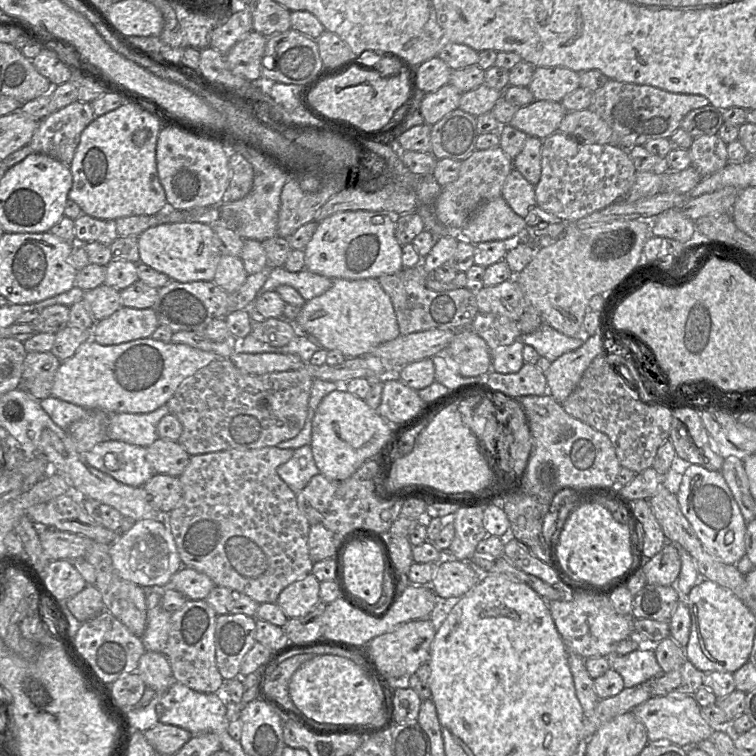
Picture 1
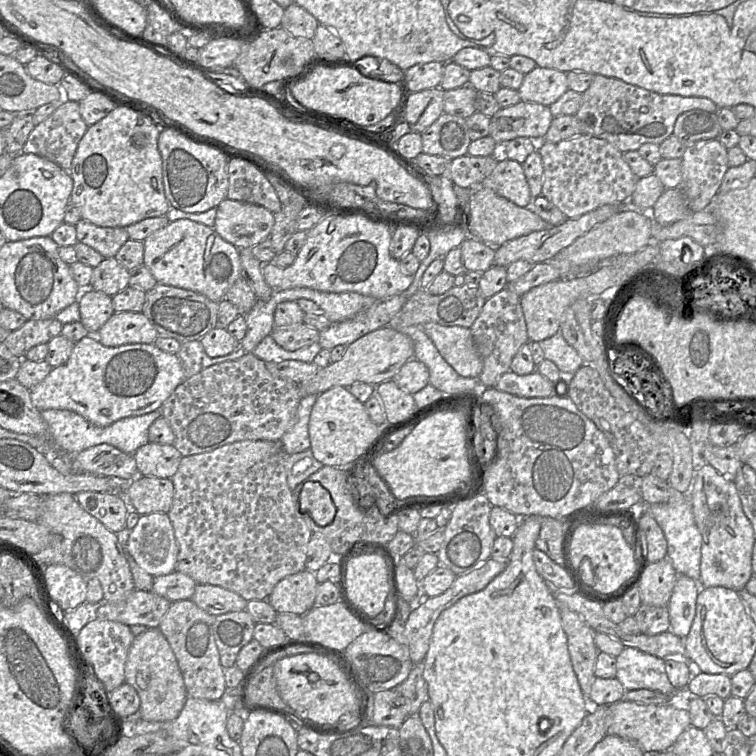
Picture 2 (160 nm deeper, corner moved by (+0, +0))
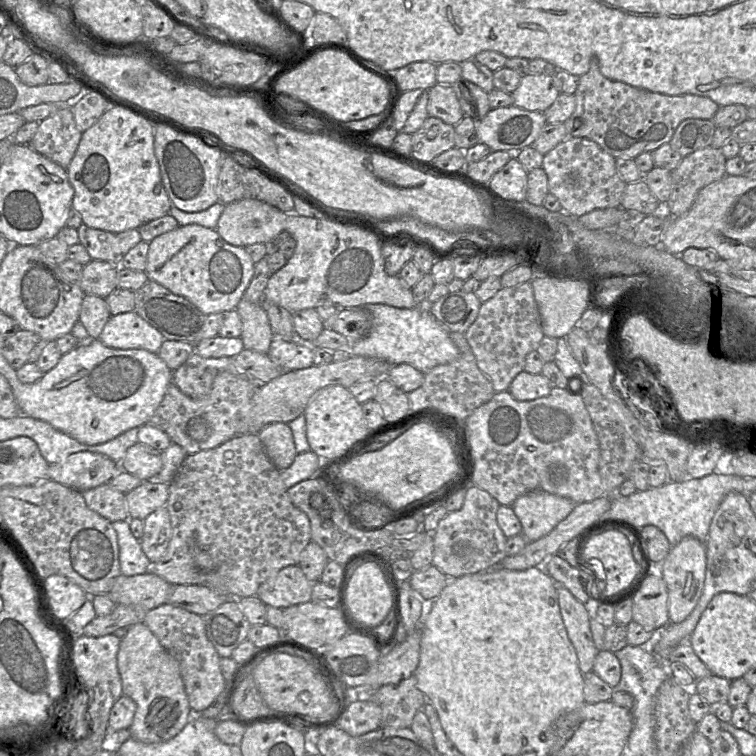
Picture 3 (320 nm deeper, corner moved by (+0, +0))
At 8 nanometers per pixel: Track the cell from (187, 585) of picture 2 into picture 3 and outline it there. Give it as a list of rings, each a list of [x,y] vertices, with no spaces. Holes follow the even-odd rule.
[[[151,571],[134,576],[119,575],[109,596],[116,604],[154,609],[170,595],[172,585]]]

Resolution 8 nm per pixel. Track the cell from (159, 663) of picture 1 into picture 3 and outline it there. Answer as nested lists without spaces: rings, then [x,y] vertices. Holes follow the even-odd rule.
[[[144,623],[128,627],[128,632],[120,641],[117,665],[122,681],[122,693],[136,704],[136,711],[129,728],[131,737],[143,743],[161,743],[176,736],[193,716],[180,674],[177,660],[160,644],[157,637]]]

